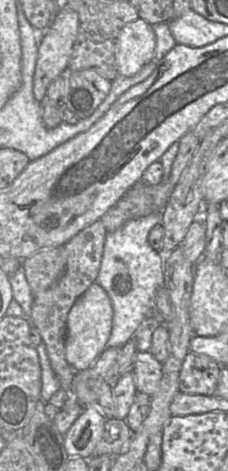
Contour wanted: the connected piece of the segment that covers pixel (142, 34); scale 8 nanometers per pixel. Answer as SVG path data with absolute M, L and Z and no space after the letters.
M143 19L127 23L116 44L115 58L118 74L136 75L154 59L156 37L152 25Z

